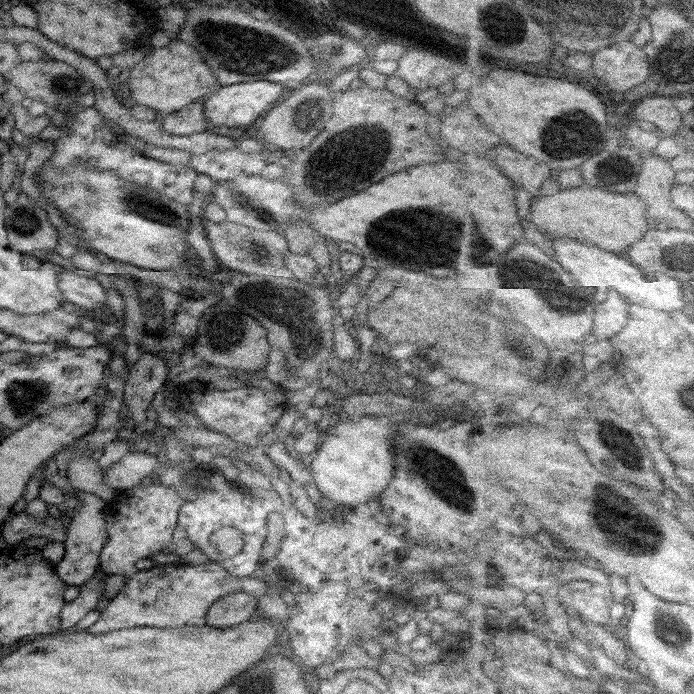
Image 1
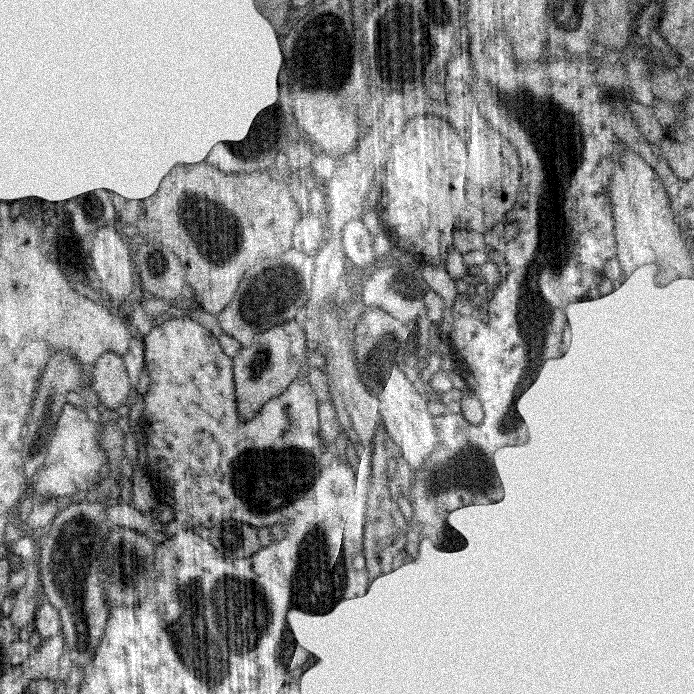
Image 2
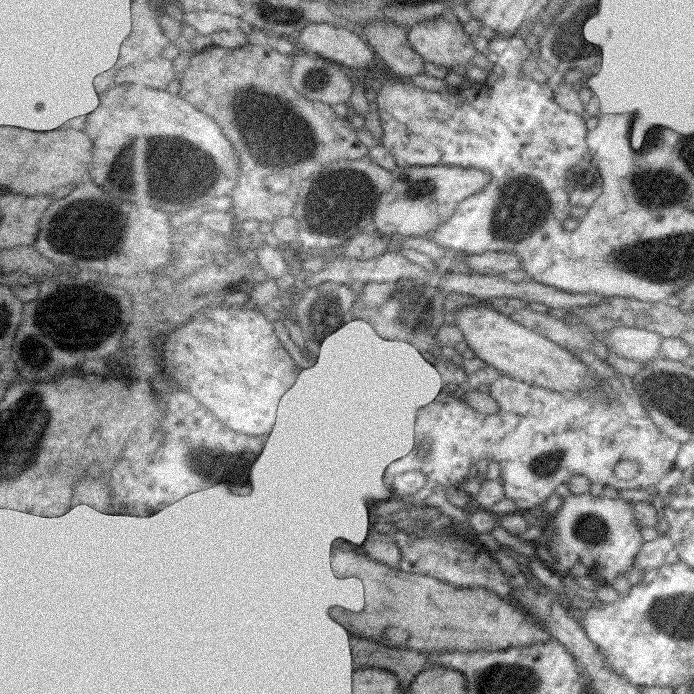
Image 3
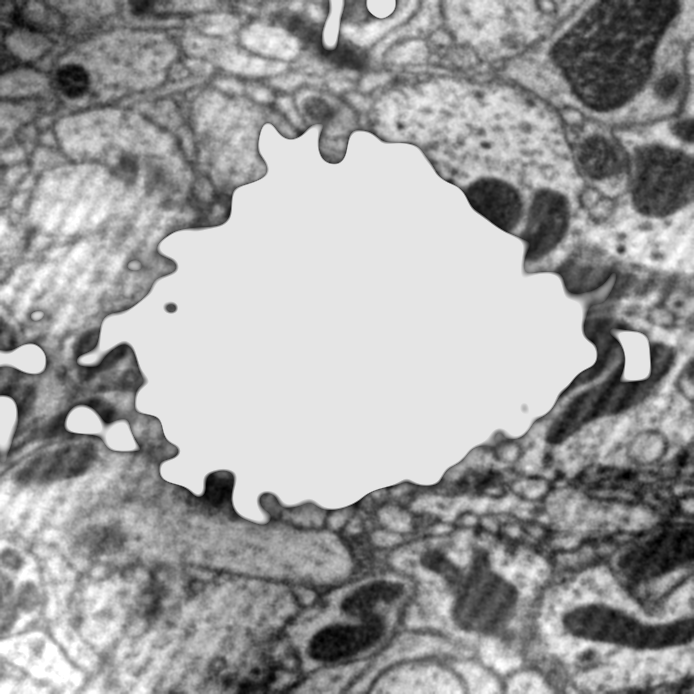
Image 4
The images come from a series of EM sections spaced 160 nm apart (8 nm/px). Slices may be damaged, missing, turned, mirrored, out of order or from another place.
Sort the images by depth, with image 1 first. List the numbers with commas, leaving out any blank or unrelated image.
1, 3, 2, 4

